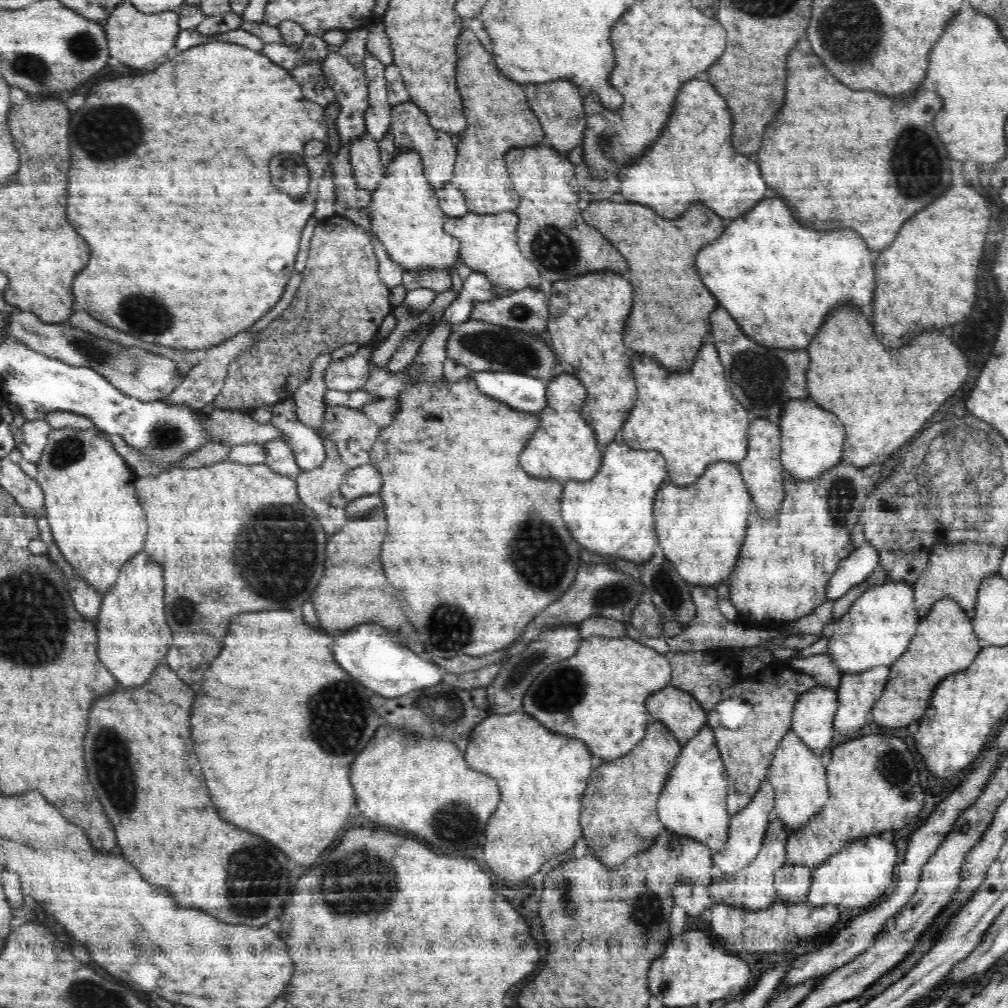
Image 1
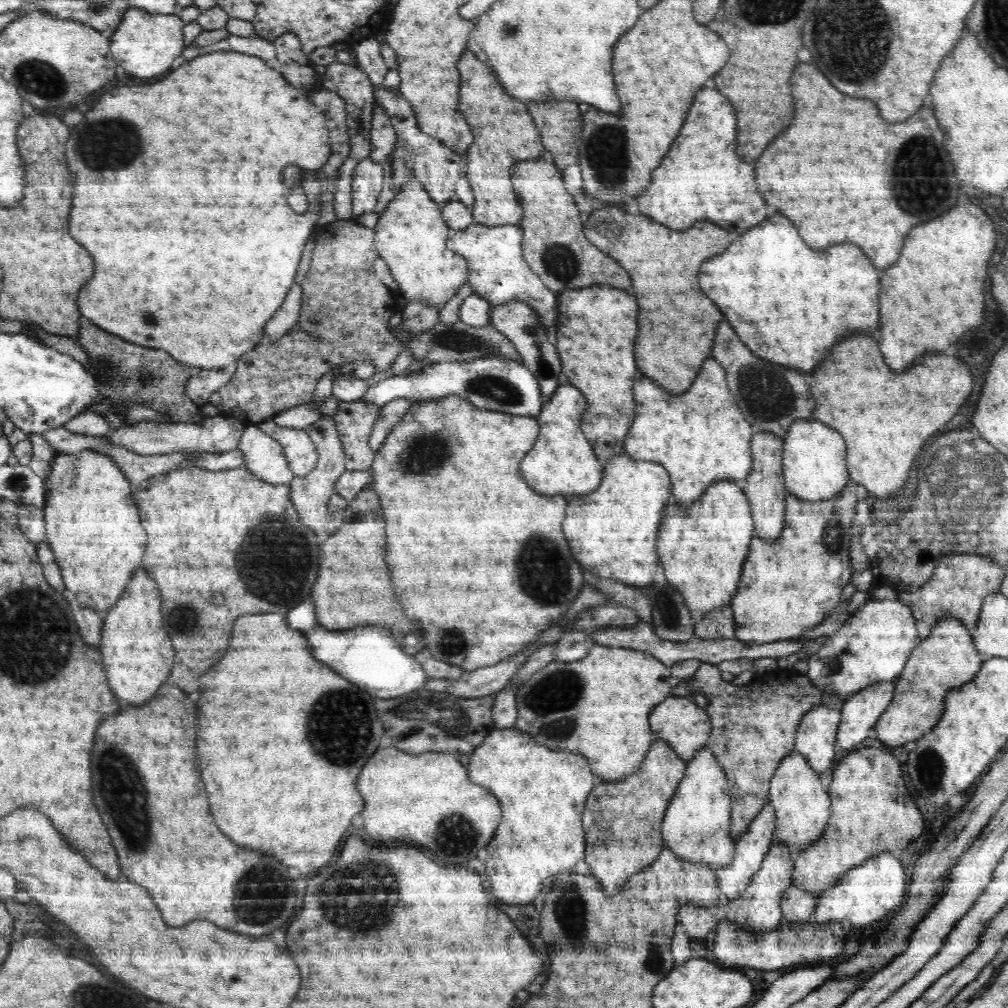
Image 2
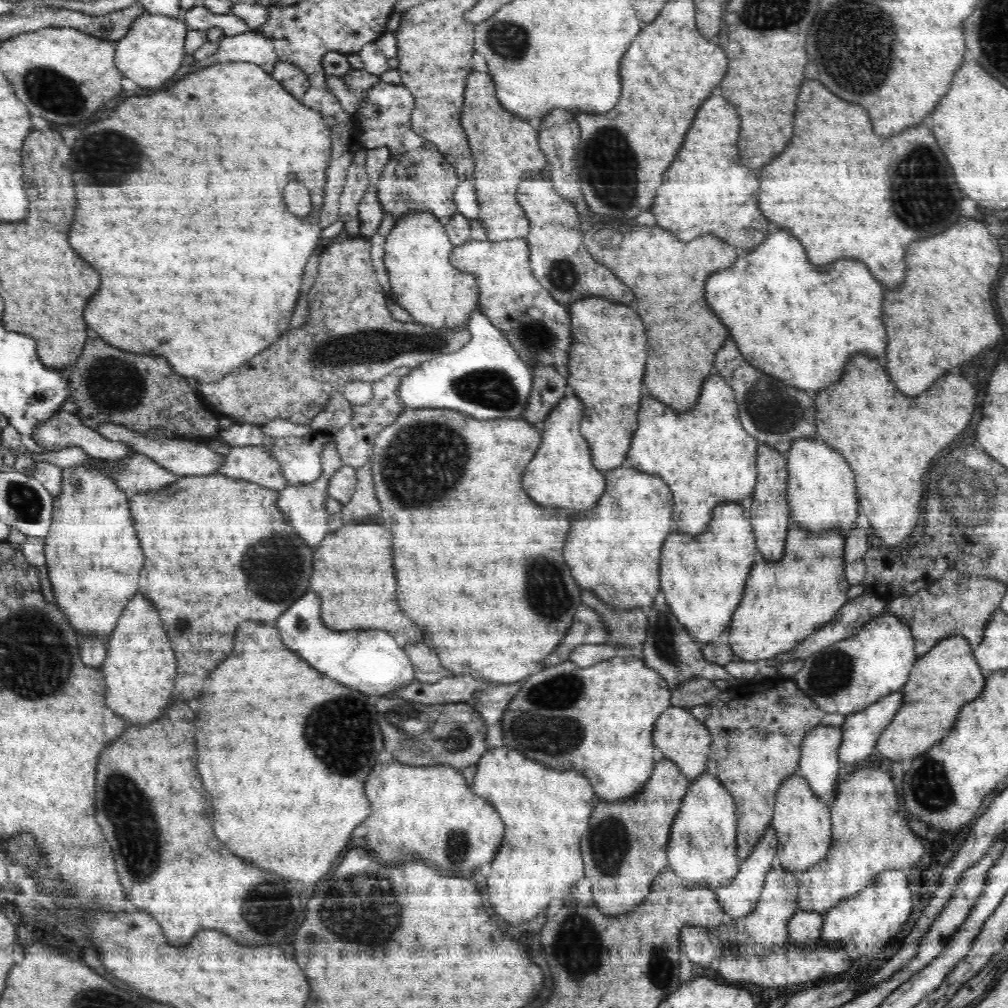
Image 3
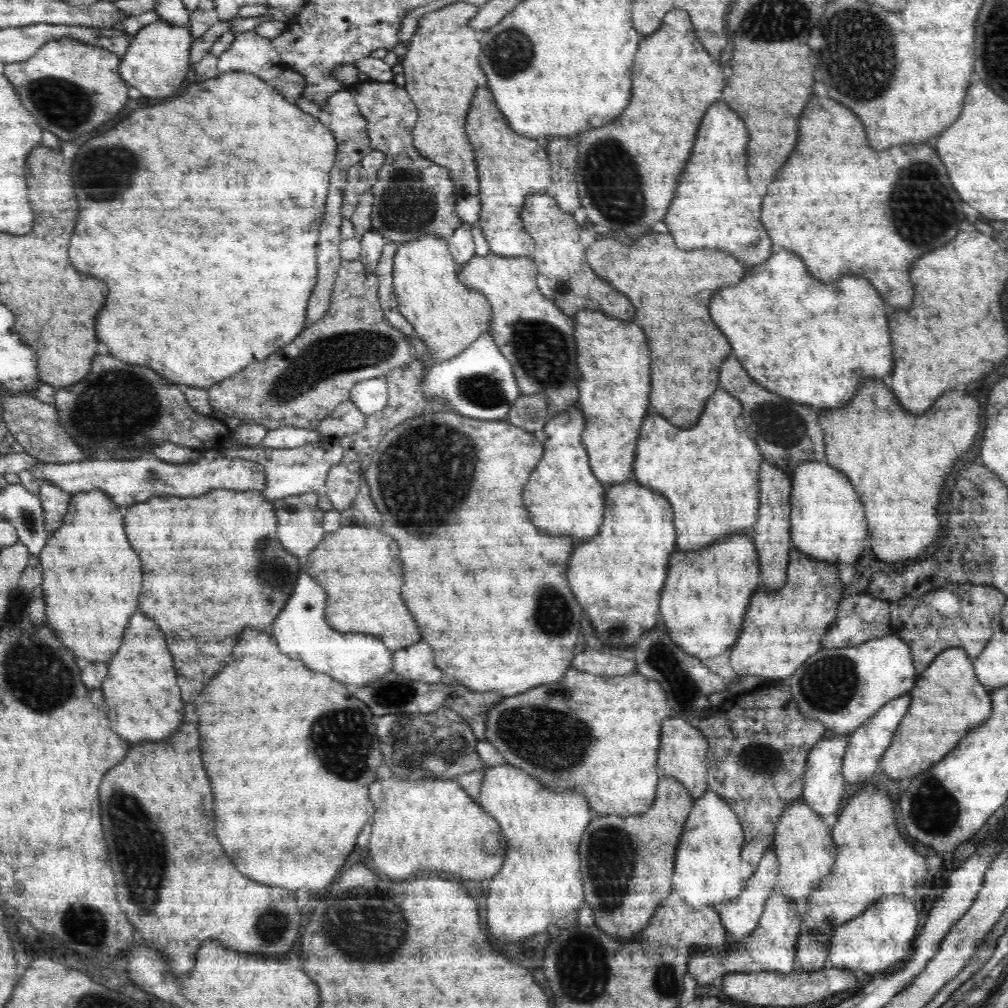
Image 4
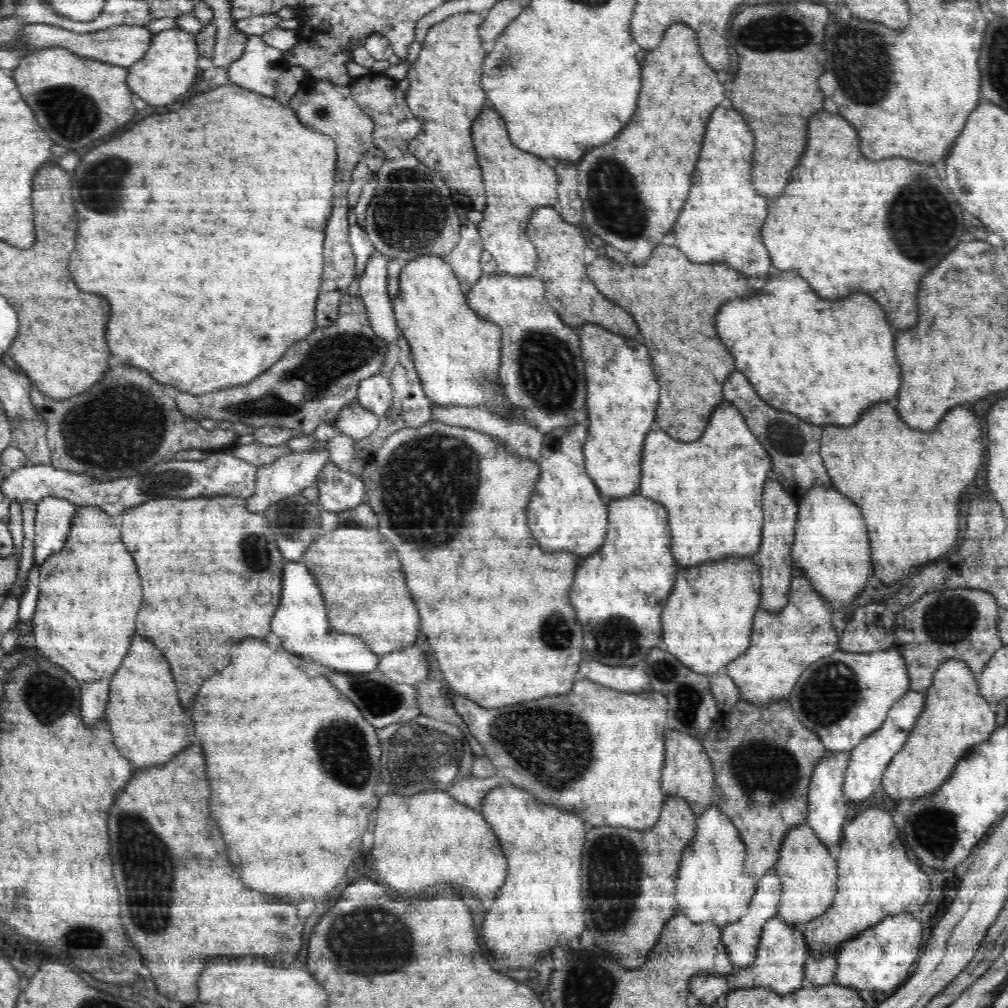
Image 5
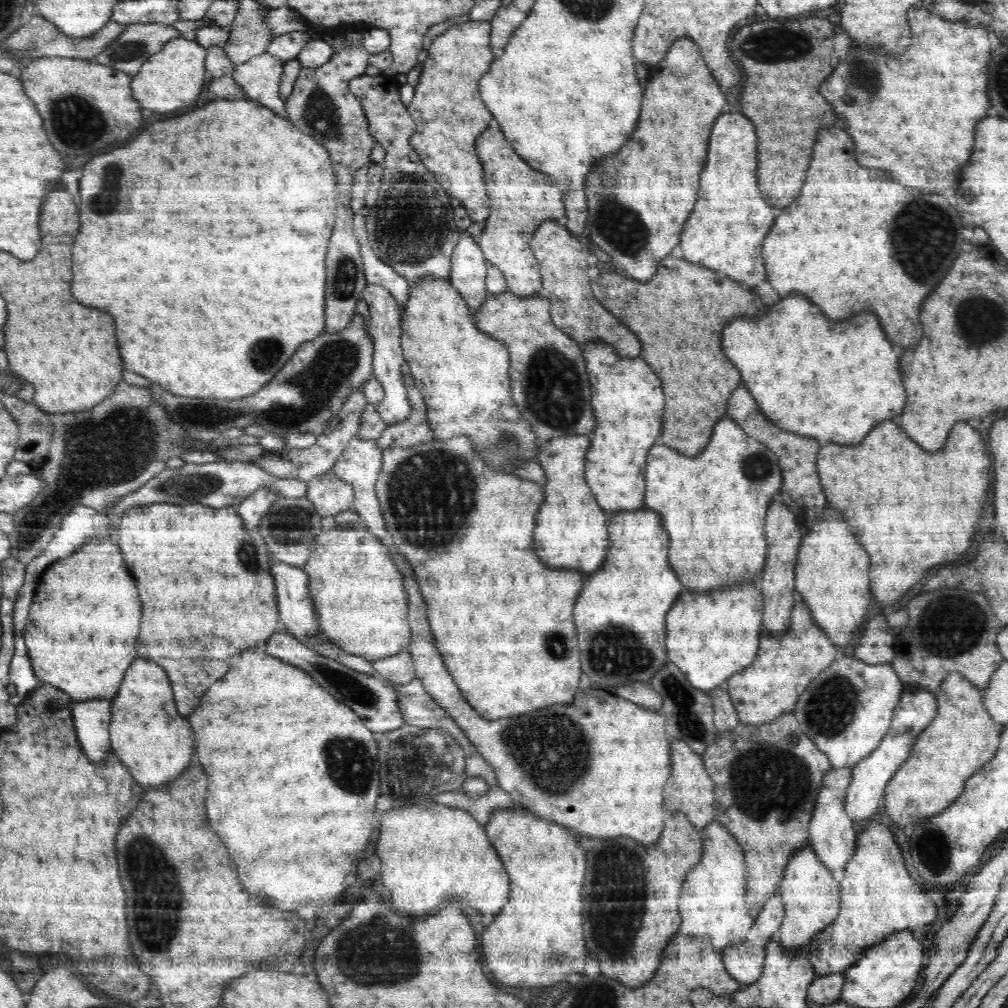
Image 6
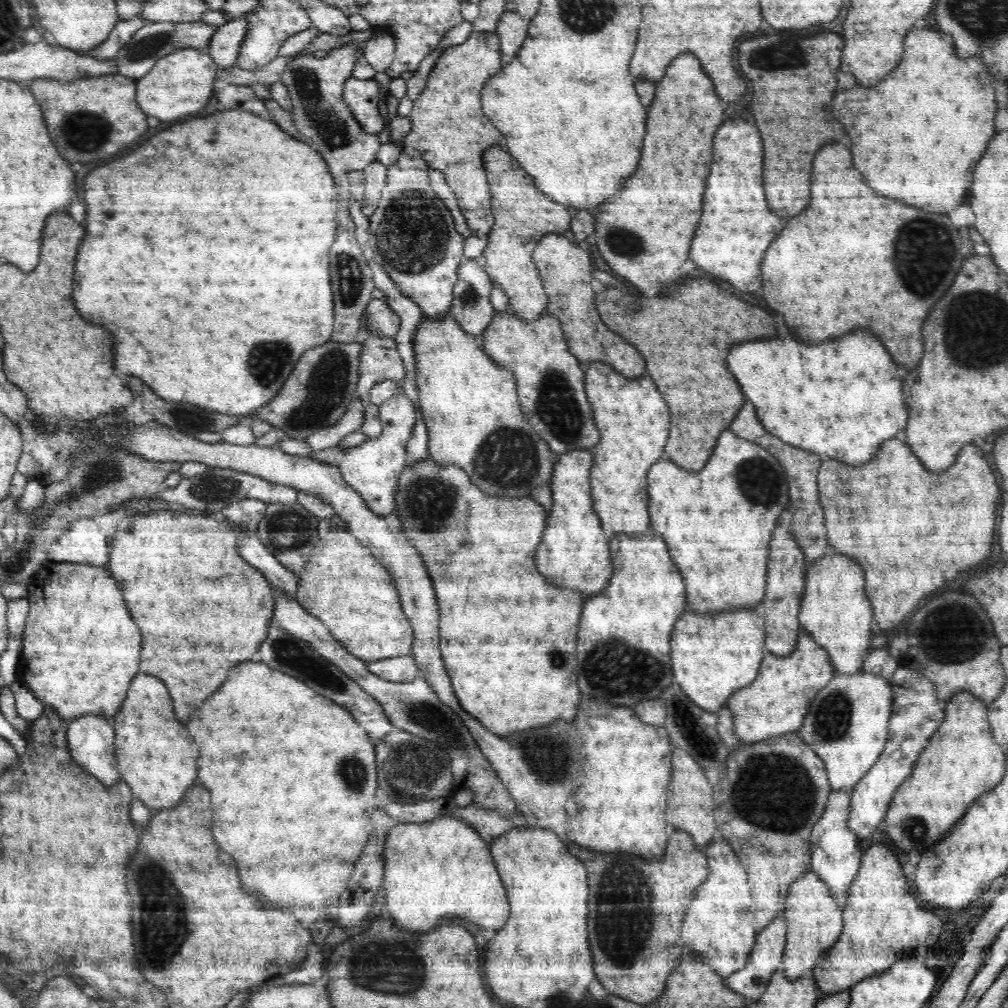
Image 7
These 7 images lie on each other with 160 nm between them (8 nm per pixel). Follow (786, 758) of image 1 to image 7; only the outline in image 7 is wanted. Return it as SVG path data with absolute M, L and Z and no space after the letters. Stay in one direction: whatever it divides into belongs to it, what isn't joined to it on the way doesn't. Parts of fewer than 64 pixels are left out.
M808 870L806 875L796 879L789 887L782 916L787 930L780 969L786 978L796 979L811 975L822 954L834 946L842 932L843 910L838 907L837 899L830 894L826 883L812 870Z

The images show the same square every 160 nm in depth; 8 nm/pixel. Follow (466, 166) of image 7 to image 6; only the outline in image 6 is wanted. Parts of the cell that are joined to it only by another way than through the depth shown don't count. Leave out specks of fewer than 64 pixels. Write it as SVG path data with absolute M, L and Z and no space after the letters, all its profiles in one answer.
M470 20L455 25L436 37L423 63L423 71L415 87L414 100L406 107L417 123L417 133L410 138L410 146L414 148L415 153L418 153L426 168L436 174L437 180L447 190L449 196L461 202L473 223L485 221L490 214L487 186L484 182L485 178L482 178L485 177L485 173L480 159L474 152L478 134L482 134L482 130L486 130L486 126L490 126L492 120L492 114L480 102L480 92L478 92L480 78L490 70L490 64L496 58L490 50L490 32L490 22Z

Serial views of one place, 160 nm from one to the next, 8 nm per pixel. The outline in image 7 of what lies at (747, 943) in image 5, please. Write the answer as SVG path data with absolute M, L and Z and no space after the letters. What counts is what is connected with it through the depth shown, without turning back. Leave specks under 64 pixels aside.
M778 916L756 936L748 962L724 980L730 990L737 991L747 1002L755 1002L766 992L772 974L780 969L786 944L785 919Z

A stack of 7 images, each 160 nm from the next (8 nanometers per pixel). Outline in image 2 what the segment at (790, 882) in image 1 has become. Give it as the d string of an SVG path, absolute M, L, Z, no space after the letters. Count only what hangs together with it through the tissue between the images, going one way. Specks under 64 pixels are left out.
M791 885L782 892L780 906L783 918L791 924L812 921L817 897L811 892L806 892L802 886Z

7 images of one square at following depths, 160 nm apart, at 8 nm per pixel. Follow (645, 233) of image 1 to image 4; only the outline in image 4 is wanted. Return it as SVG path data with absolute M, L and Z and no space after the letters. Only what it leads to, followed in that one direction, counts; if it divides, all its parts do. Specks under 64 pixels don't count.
M654 231L636 238L632 246L622 246L610 238L598 240L585 252L585 260L598 278L605 279L634 302L636 320L646 330L652 350L650 412L662 414L674 426L695 426L708 398L718 388L718 364L732 350L712 324L708 304L718 286L730 286L742 279L744 265L734 255L718 249L678 250L669 232Z

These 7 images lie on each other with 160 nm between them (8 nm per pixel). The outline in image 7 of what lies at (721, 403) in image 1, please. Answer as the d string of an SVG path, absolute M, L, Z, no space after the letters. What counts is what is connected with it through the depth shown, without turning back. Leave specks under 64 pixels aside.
M726 430L726 432L719 432L719 436L715 441L714 450L708 462L704 464L702 470L696 472L686 472L682 468L678 468L674 462L656 462L650 472L647 474L647 493L649 496L649 517L652 518L652 528L658 530L658 534L662 534L664 542L668 544L672 562L680 568L684 584L686 584L686 598L688 598L688 608L690 610L698 610L698 614L714 614L718 610L730 610L730 606L758 606L765 598L765 588L767 584L767 568L770 552L770 534L774 532L774 526L778 526L778 520L785 522L788 517L788 506L791 504L789 488L787 484L787 476L782 472L780 461L774 458L770 451L762 448L758 444L752 444L751 441L745 438L740 438L737 434Z

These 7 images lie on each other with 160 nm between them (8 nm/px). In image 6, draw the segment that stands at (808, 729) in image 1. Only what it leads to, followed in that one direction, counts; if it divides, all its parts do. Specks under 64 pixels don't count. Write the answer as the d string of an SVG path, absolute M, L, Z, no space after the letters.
M849 766L830 768L823 775L822 788L815 799L814 812L809 826L809 846L816 851L820 861L825 864L831 872L840 872L846 869L846 864L850 862L851 855L854 854L854 842L856 842L856 830L854 821L846 814L845 802L848 786L851 783L852 768Z

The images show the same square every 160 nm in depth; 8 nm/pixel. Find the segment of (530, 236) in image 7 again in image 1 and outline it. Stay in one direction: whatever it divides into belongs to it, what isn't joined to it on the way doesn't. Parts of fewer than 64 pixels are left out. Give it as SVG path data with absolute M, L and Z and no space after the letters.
M466 25L458 38L456 82L467 130L456 139L454 183L462 191L468 211L473 211L474 214L516 212L519 199L507 171L506 152L510 148L536 147L545 143L541 123L528 106L522 84L506 78L498 70L493 52L484 49Z

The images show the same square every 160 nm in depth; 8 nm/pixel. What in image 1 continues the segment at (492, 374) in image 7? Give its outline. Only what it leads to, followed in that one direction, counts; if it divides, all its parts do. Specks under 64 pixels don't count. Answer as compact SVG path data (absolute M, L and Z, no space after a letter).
M398 151L391 159L387 170L383 168L383 180L371 193L370 214L373 234L386 248L390 258L395 260L404 271L416 268L433 268L433 270L450 270L460 255L459 239L445 233L445 214L439 207L437 194L426 181L423 160L416 151Z

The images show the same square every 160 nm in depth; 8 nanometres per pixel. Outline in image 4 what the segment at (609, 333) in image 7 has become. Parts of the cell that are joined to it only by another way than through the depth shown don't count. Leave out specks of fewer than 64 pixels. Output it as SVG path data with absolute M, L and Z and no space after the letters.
M539 191L536 194L528 194L521 212L525 231L533 238L535 252L532 259L537 266L536 282L540 292L554 302L570 318L574 318L575 314L578 314L578 310L589 307L590 310L602 310L610 318L626 318L626 322L632 322L634 314L636 314L632 302L621 291L610 286L610 283L606 282L605 279L598 278L598 275L585 261L585 249L580 243L580 230L583 229L583 225L576 223L572 214L562 210L557 205L556 200L549 194L544 194L544 192Z

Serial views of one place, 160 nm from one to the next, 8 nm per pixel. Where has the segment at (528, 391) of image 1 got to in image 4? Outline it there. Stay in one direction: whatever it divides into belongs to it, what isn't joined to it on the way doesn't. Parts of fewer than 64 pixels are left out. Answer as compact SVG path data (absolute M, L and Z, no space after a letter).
M488 332L482 334L458 356L442 362L432 361L426 376L420 376L418 385L425 395L447 400L449 410L480 420L506 418L514 400L522 396L511 364L499 352Z

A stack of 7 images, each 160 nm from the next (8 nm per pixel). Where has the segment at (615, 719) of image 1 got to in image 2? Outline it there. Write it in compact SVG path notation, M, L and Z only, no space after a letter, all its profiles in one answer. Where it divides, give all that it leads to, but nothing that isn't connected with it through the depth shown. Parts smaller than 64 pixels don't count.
M595 643L588 653L580 661L564 664L553 661L523 683L517 690L515 726L518 731L526 730L526 735L530 734L535 742L542 742L542 746L550 750L574 750L576 754L586 754L586 760L594 766L594 774L600 776L598 782L618 782L634 774L646 758L646 752L656 740L650 729L650 712L672 695L677 680L666 665L646 651Z

